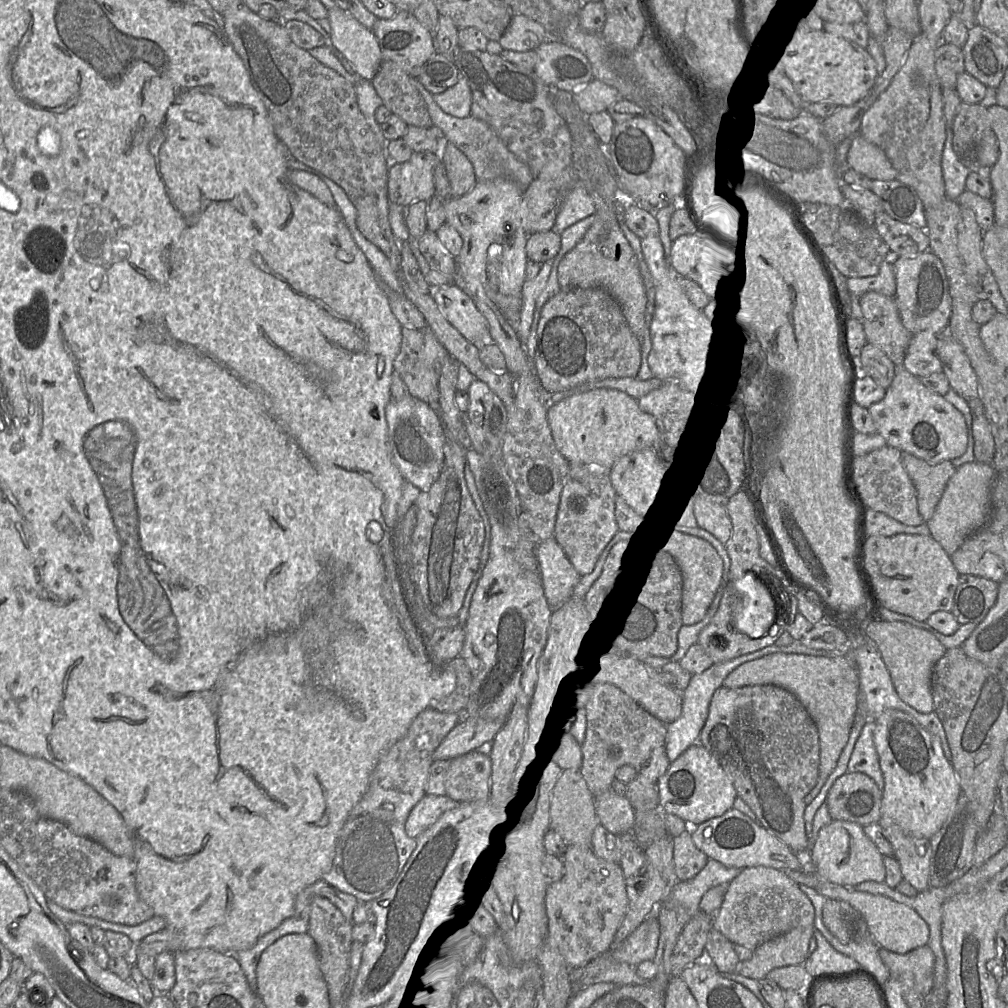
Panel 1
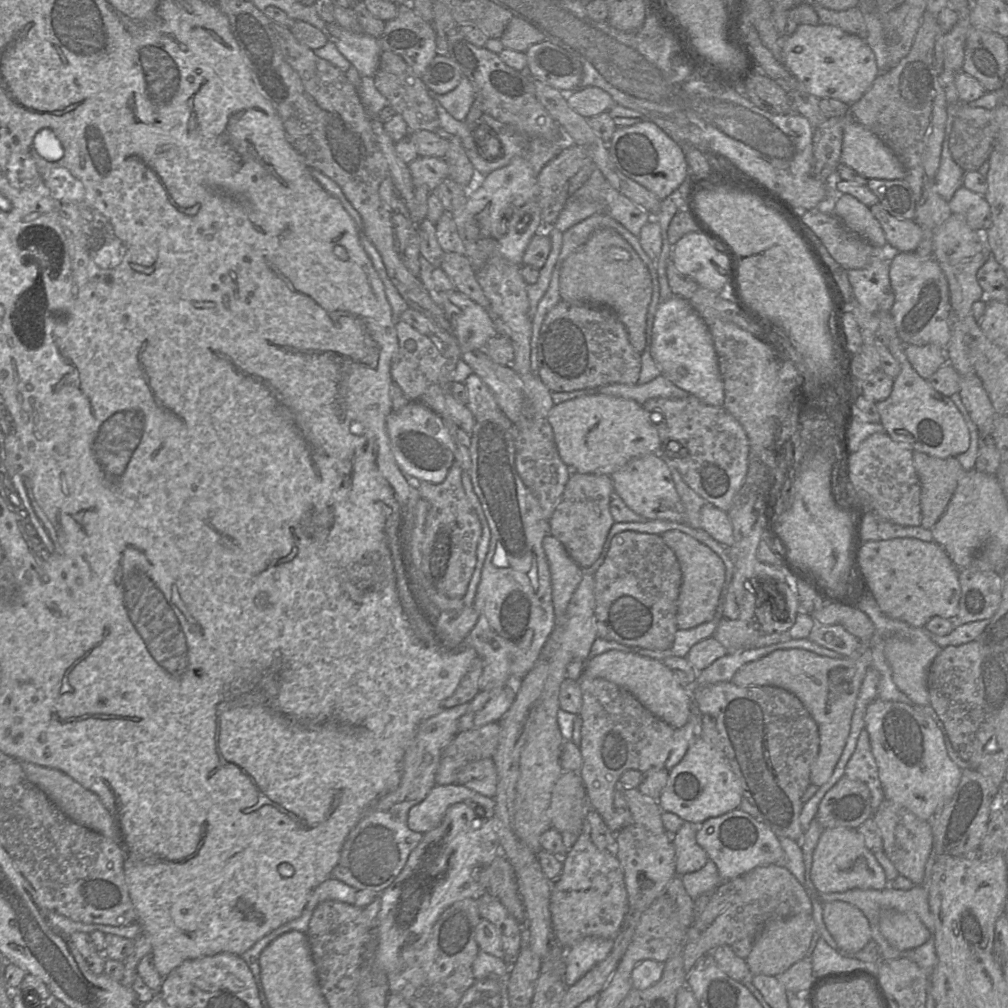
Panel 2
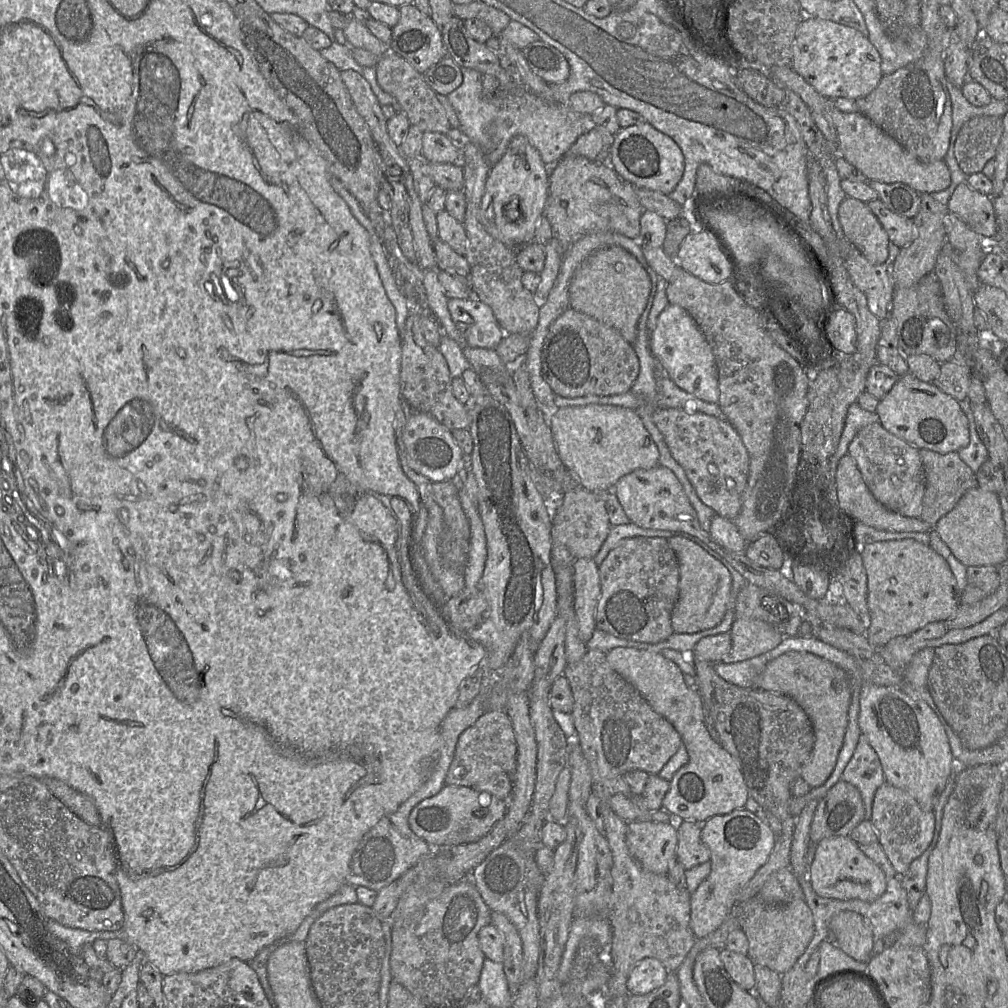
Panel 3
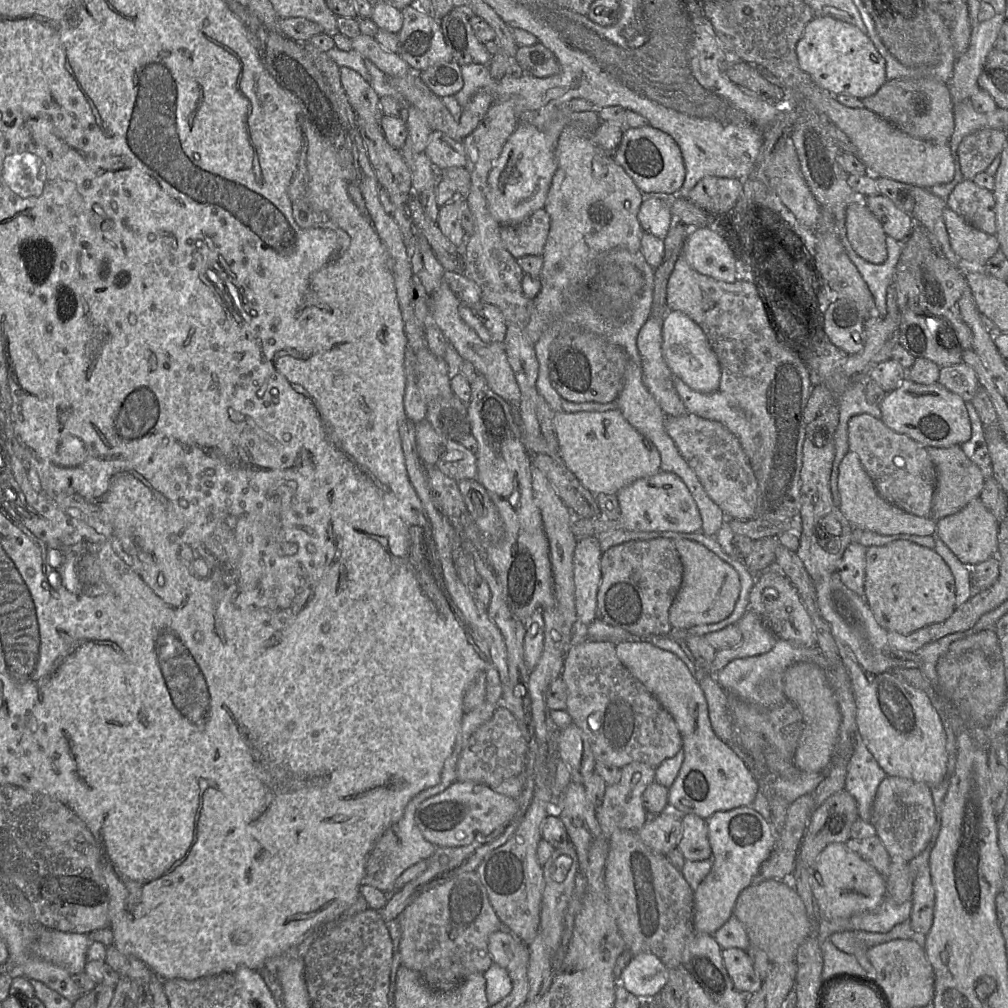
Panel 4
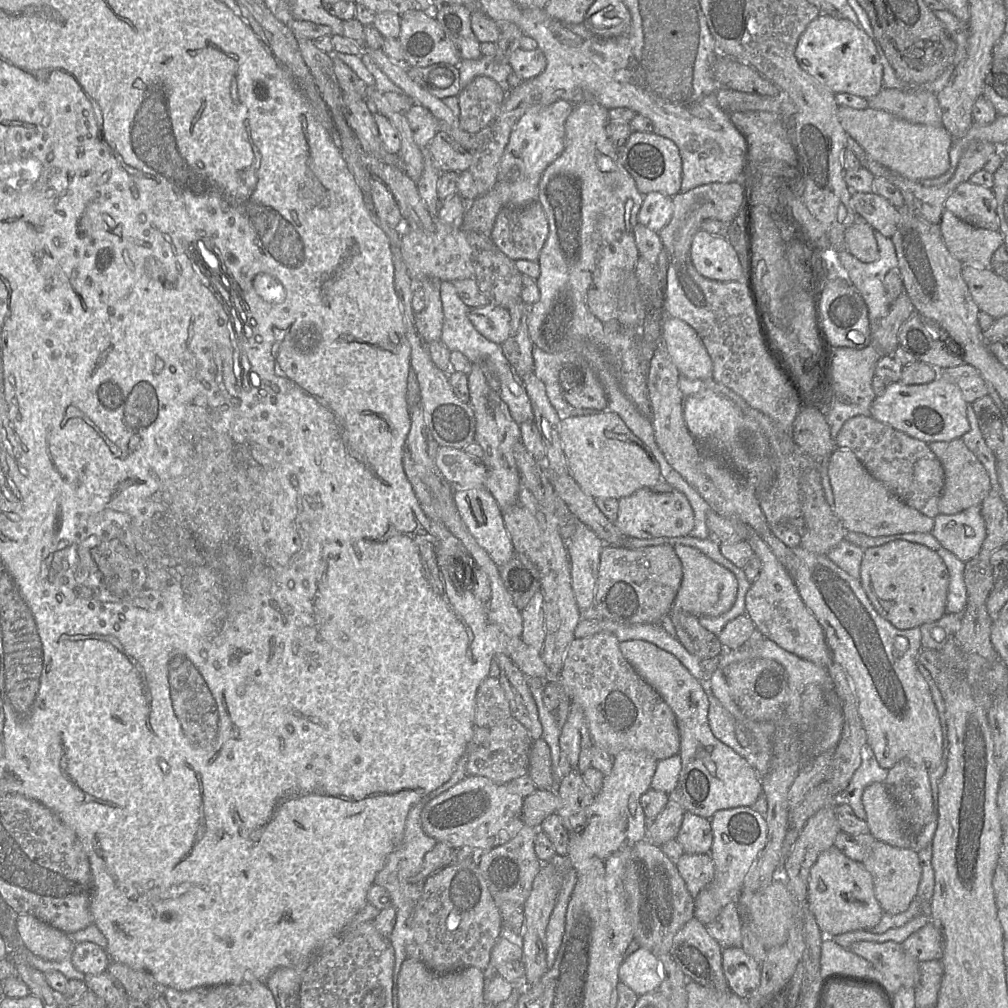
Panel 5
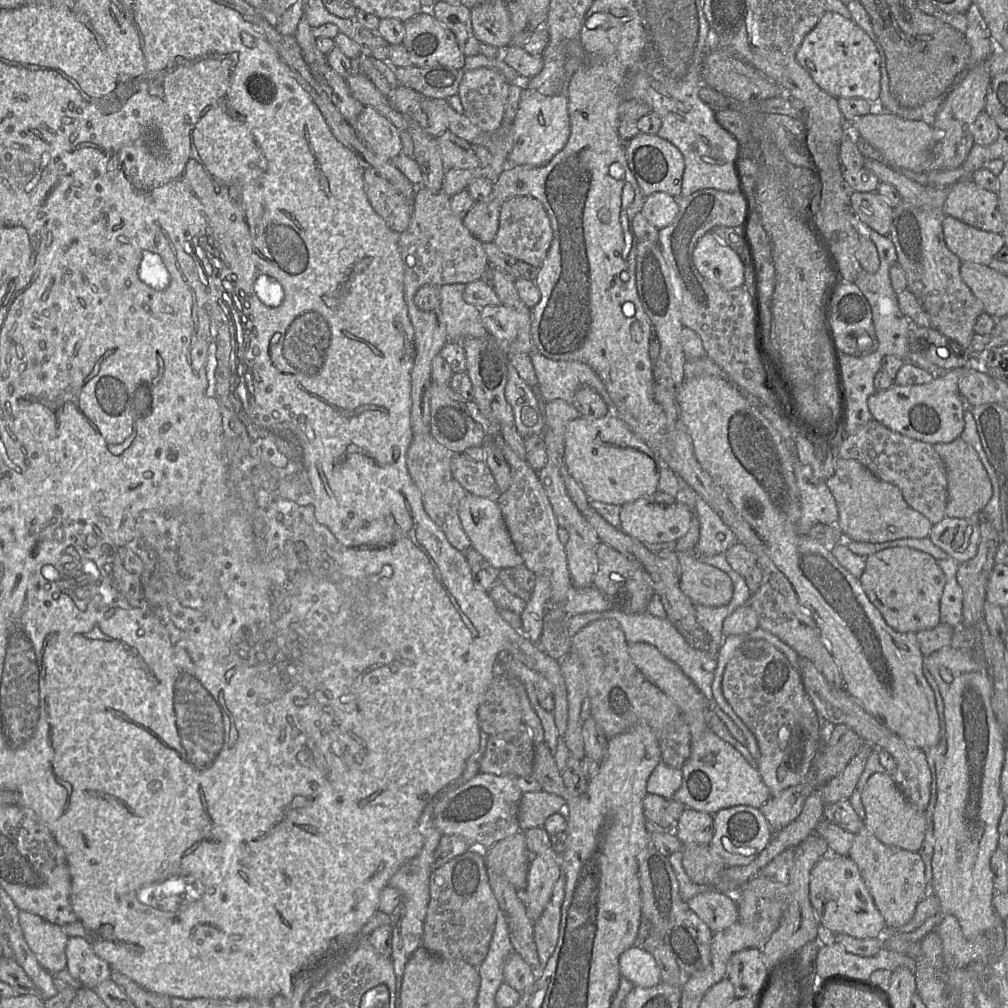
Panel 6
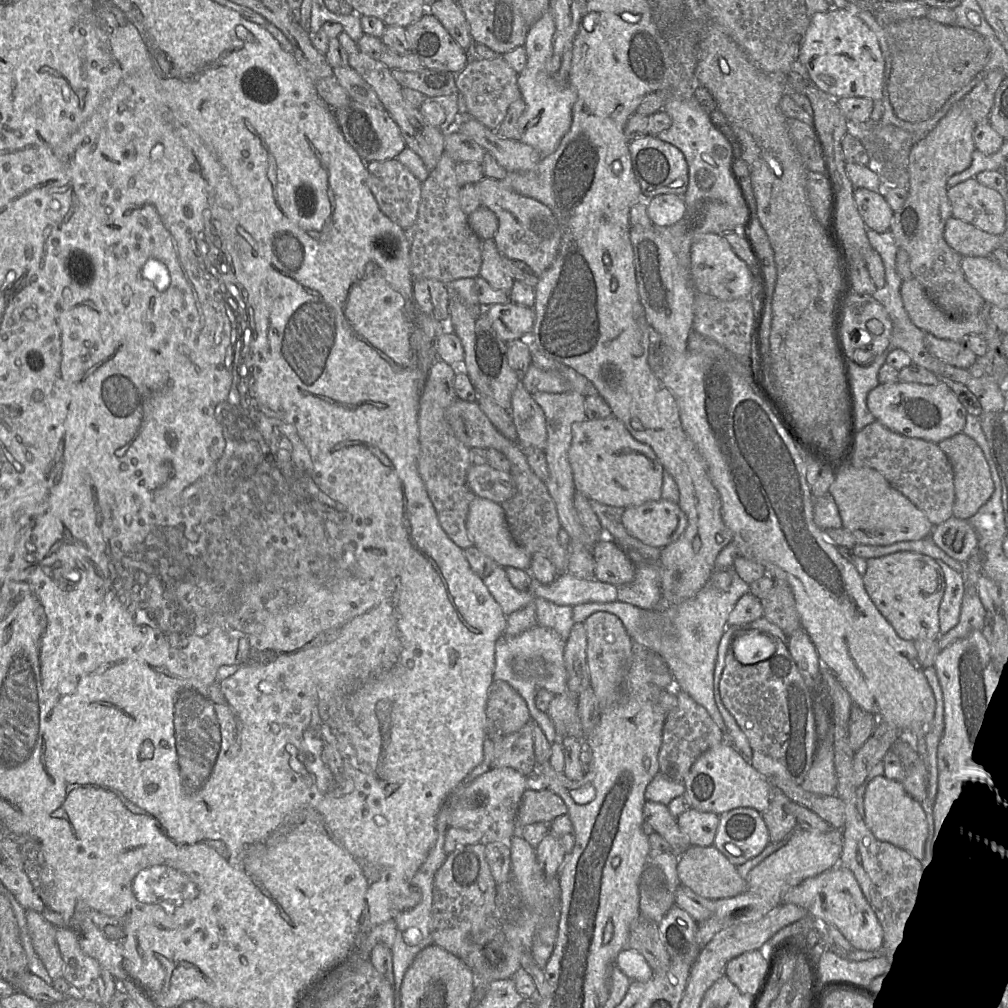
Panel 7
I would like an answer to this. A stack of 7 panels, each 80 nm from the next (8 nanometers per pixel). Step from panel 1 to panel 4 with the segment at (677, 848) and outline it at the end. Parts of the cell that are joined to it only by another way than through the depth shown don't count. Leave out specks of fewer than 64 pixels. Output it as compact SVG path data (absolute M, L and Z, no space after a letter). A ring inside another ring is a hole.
M695 814L682 815L682 835L678 848L685 860L700 861L712 857L707 819Z

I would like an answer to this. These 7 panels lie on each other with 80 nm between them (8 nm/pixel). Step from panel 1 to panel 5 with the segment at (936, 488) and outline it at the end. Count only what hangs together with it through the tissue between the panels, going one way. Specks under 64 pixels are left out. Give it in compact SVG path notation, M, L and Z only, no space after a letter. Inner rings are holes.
M962 438L928 444L940 460L945 473L944 488L938 502L939 514L957 514L971 507L979 507L992 487L989 475L976 455L965 445Z

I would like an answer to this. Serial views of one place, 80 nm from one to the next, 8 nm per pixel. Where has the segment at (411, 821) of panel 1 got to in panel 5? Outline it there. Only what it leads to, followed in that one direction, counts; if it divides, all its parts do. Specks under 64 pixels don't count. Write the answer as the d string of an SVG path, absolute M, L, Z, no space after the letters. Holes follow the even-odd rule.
M467 776L446 792L428 802L421 814L424 832L437 842L443 842L454 849L467 848L480 852L505 844L523 826L523 798L512 793L505 784L498 784L483 776Z

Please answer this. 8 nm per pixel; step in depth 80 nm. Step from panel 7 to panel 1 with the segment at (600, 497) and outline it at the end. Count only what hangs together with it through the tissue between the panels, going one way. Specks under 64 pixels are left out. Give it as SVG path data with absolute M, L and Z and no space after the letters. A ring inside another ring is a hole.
M597 388L550 404L547 419L556 447L569 463L599 464L611 468L619 458L628 453L643 448L658 450L662 444L652 415L642 411L635 398L616 389Z

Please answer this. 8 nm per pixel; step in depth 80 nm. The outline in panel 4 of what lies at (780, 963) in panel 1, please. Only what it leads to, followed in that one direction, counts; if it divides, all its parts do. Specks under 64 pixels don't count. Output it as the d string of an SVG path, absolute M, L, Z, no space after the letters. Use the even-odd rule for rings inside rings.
M788 880L753 882L738 895L734 914L744 926L750 944L762 949L772 963L796 961L797 950L810 931L804 903Z

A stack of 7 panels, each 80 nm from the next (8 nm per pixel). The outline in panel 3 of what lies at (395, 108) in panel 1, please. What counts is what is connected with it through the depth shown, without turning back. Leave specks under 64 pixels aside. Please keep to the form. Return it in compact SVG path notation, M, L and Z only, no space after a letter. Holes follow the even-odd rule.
M387 47L387 51L378 58L375 68L377 83L397 100L410 125L415 125L422 131L443 134L450 130L450 122L444 107L437 98L437 93L426 83L423 74L419 73L409 62Z

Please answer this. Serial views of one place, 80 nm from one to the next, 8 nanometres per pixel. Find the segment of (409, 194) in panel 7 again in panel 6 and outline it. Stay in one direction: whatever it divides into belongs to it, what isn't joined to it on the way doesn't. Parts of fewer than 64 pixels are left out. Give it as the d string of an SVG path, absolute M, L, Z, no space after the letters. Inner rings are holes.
M374 169L364 171L365 191L374 211L396 233L404 232L414 211L414 199L407 198Z

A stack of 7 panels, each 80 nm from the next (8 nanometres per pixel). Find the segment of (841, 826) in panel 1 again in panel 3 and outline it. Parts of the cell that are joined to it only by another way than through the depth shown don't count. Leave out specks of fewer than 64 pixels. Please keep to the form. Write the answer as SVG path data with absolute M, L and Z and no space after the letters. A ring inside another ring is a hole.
M850 835L824 838L817 844L810 867L810 882L819 896L837 900L874 901L888 888L884 872L860 850Z

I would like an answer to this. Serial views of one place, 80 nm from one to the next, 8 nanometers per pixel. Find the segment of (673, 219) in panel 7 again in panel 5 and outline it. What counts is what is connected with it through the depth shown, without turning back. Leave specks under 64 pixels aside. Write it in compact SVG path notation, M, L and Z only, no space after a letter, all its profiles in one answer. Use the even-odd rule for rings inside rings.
M650 192L644 195L638 222L659 233L669 223L672 214L672 197L661 192Z

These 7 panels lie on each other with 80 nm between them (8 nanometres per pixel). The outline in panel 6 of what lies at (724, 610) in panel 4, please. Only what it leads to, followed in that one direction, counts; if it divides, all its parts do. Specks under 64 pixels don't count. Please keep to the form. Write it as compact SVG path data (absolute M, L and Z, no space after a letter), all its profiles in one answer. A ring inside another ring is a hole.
M694 551L677 552L680 589L694 603L720 607L733 596L733 583L724 571L701 562Z

